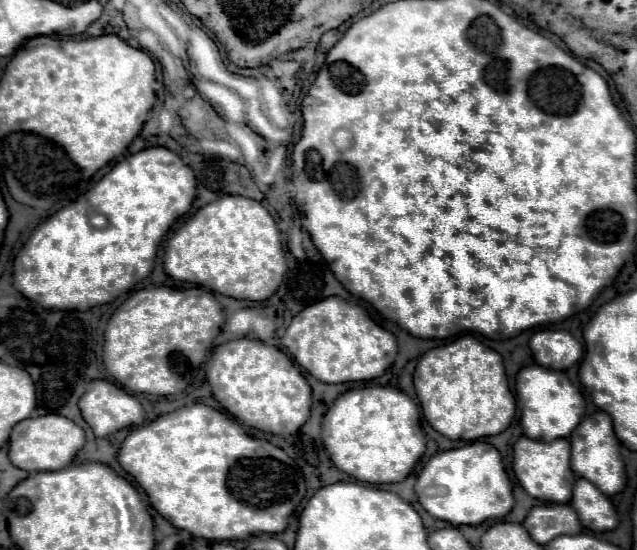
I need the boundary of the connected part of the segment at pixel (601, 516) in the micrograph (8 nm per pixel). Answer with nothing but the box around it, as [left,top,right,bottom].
[571,478,617,532]

